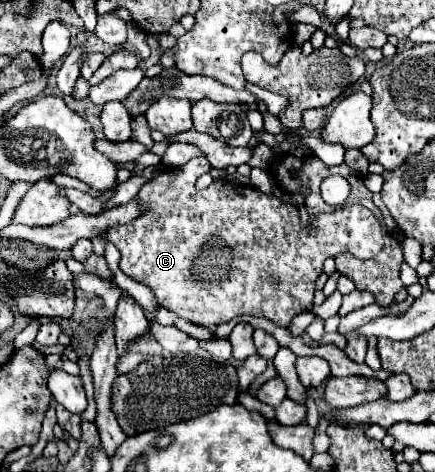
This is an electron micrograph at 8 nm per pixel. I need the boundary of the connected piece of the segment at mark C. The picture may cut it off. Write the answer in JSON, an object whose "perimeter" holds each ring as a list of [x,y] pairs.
{"perimeter":[[[195,156],[191,158],[185,166],[177,168],[177,170],[161,170],[157,172],[155,178],[151,178],[137,194],[137,204],[141,204],[145,210],[141,212],[141,216],[137,216],[135,220],[127,222],[127,224],[117,224],[117,226],[111,226],[107,232],[109,240],[119,248],[121,252],[121,262],[119,262],[119,268],[129,276],[133,278],[135,282],[141,282],[145,284],[147,288],[153,290],[155,298],[157,298],[157,304],[161,308],[167,308],[171,310],[173,314],[189,320],[191,324],[197,324],[197,326],[203,326],[207,330],[215,330],[219,324],[225,324],[229,322],[231,318],[235,316],[243,316],[243,314],[249,314],[249,316],[265,316],[269,318],[271,322],[275,322],[277,326],[289,326],[291,320],[309,310],[313,306],[313,292],[315,292],[315,280],[319,278],[319,274],[323,272],[323,262],[327,258],[335,258],[339,254],[351,254],[355,258],[361,258],[361,260],[367,260],[367,258],[375,258],[377,252],[383,248],[383,232],[381,232],[381,224],[377,222],[377,218],[361,204],[353,204],[353,206],[343,206],[331,214],[323,214],[323,216],[317,216],[317,218],[311,218],[311,226],[305,228],[301,222],[299,222],[299,212],[293,204],[285,204],[281,202],[277,196],[273,194],[261,194],[261,192],[255,192],[255,188],[250,186],[241,186],[232,184],[231,182],[224,180],[214,180],[213,184],[205,190],[195,190],[195,180],[205,174],[209,170],[209,162],[203,158],[203,156]]]}

